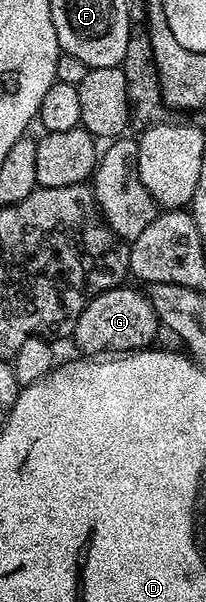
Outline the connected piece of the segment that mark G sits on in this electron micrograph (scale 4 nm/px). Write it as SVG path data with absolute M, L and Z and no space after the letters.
M130 284L113 286L98 294L80 312L72 341L86 356L121 356L136 350L145 350L157 339L160 323L149 298L141 289L133 290Z

